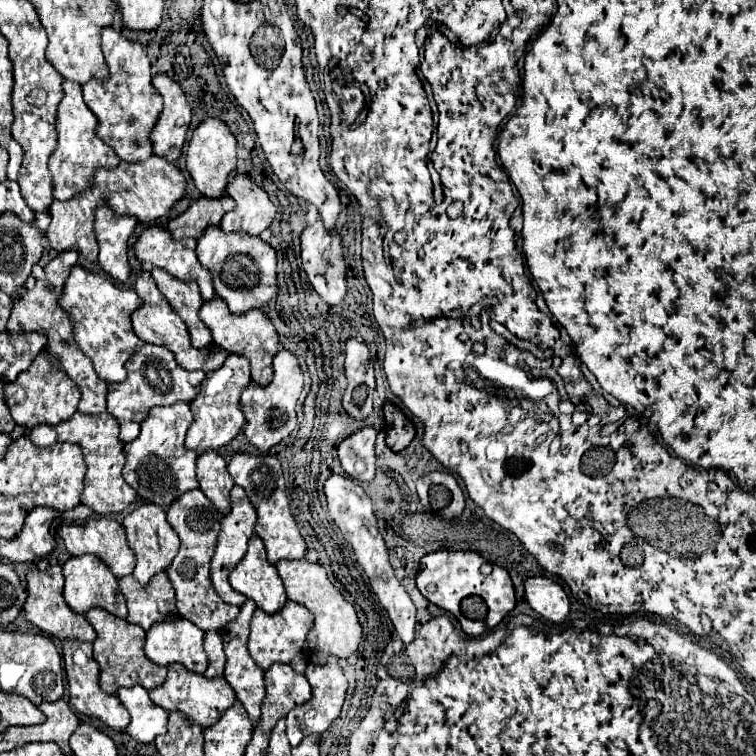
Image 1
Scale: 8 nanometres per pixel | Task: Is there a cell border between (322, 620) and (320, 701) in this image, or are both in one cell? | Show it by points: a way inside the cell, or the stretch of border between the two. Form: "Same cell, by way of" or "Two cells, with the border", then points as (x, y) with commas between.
Two cells, with the border (309, 661), (312, 661), (313, 663), (320, 665), (325, 664), (326, 660), (330, 656), (338, 658)

